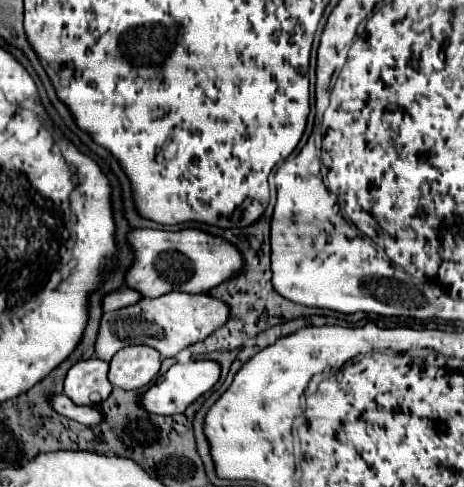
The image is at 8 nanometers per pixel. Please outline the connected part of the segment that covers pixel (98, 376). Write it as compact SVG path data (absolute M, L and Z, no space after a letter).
M95 357L75 363L65 377L65 395L77 405L91 405L89 395L95 391L101 395L101 399L107 399L111 393L107 369L109 363Z

